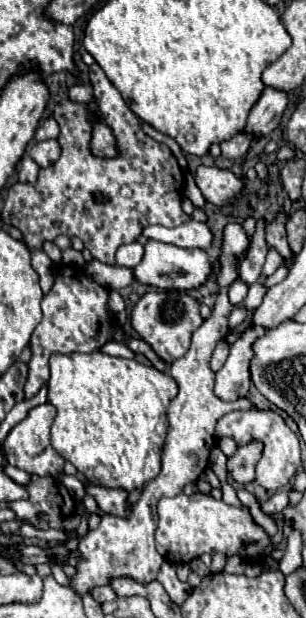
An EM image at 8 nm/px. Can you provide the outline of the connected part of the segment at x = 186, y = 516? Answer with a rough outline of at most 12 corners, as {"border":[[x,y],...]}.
{"border":[[199,492],[161,498],[157,552],[259,558],[269,544],[247,508]]}

